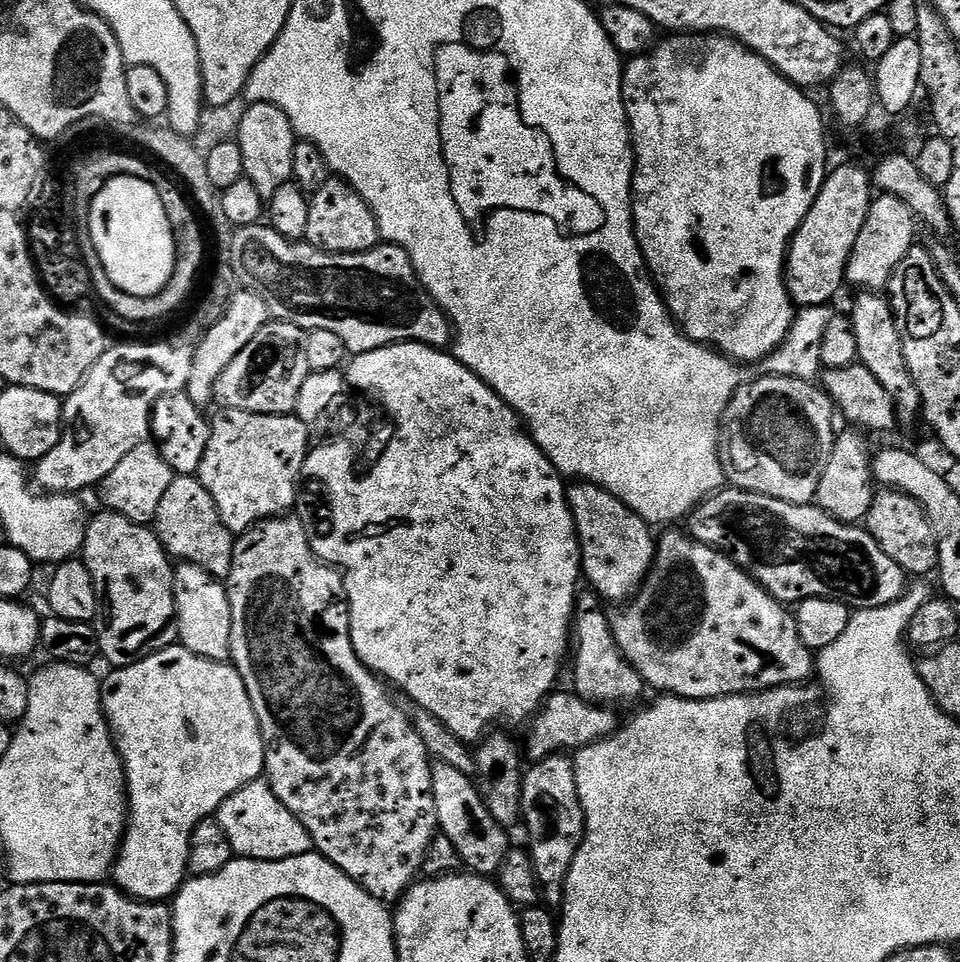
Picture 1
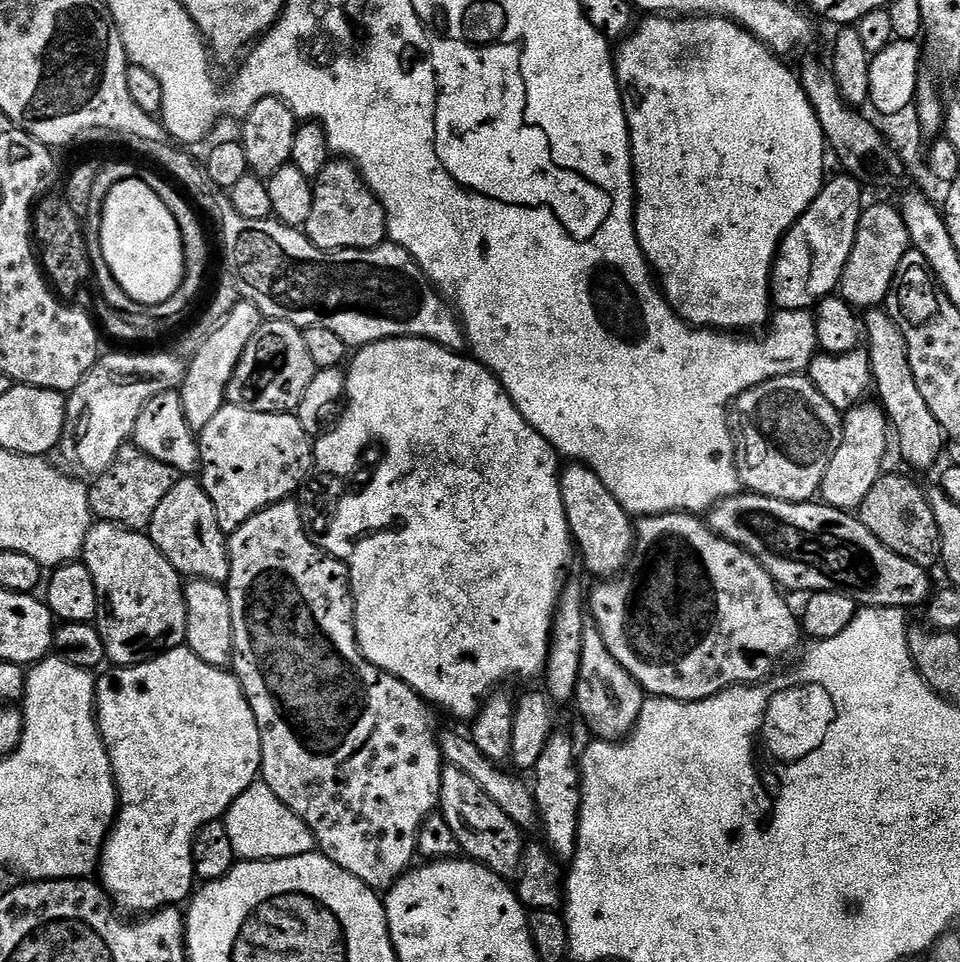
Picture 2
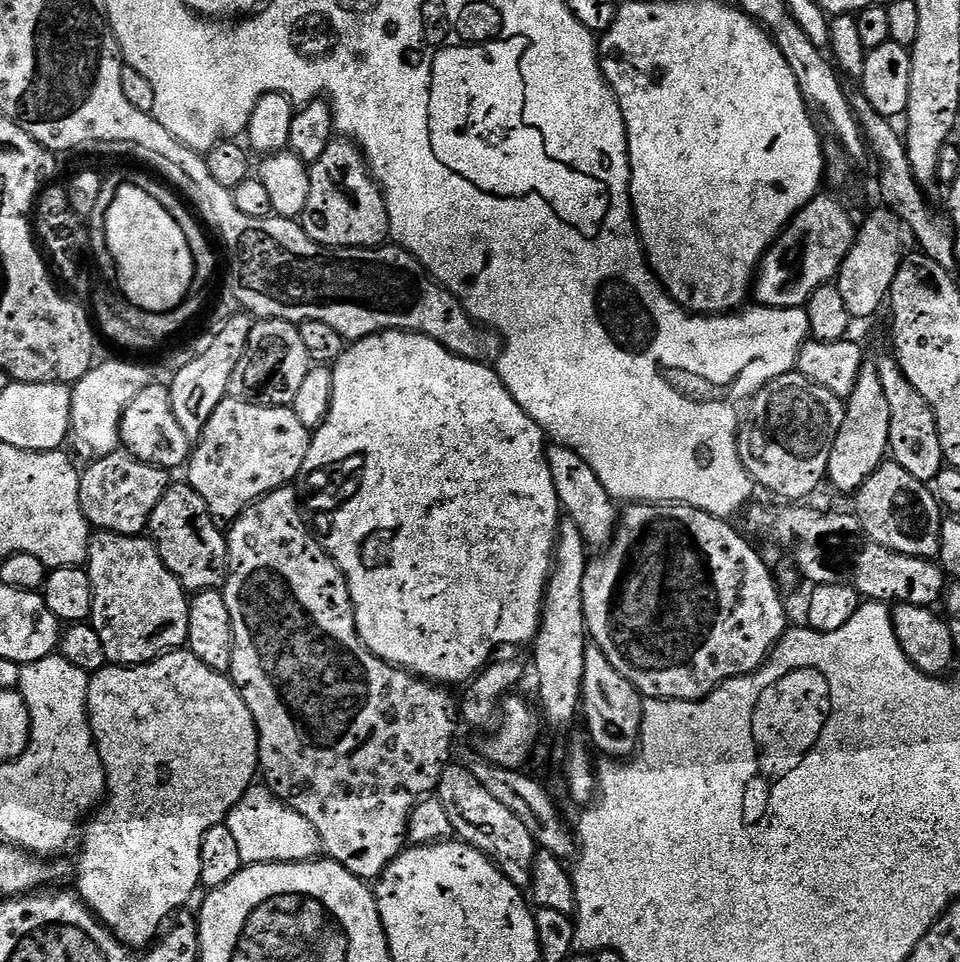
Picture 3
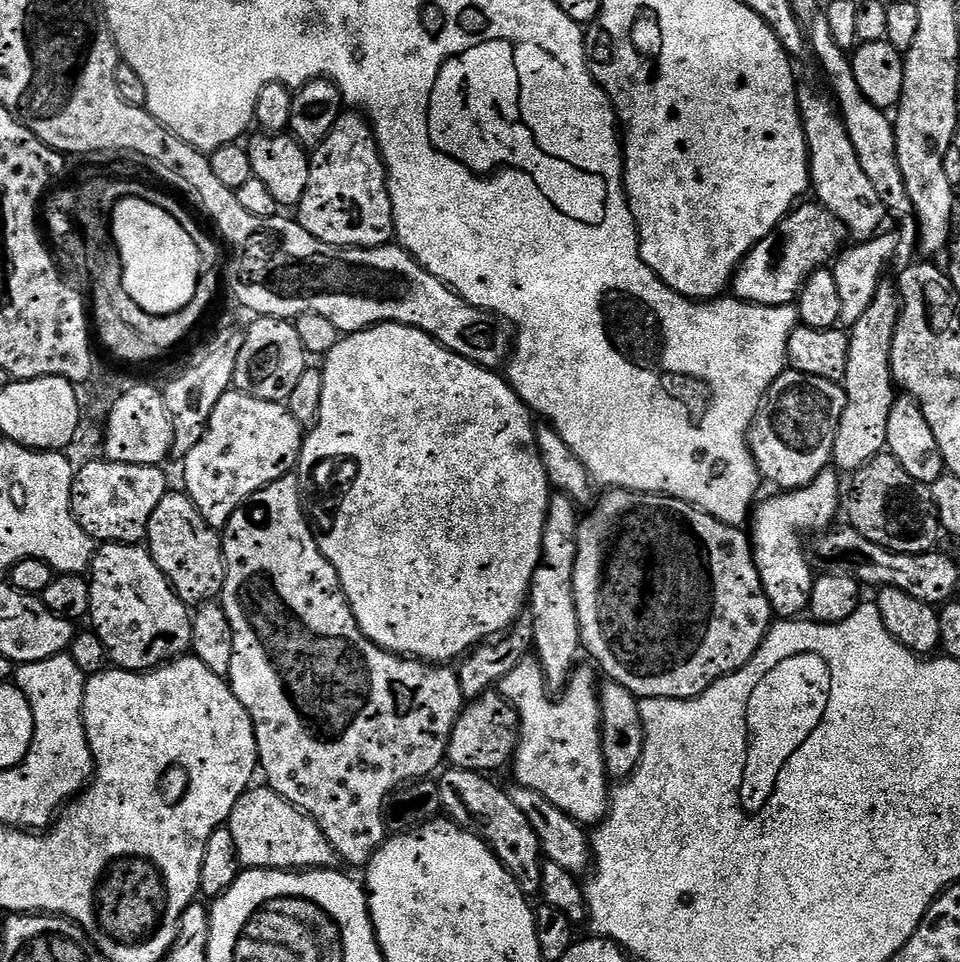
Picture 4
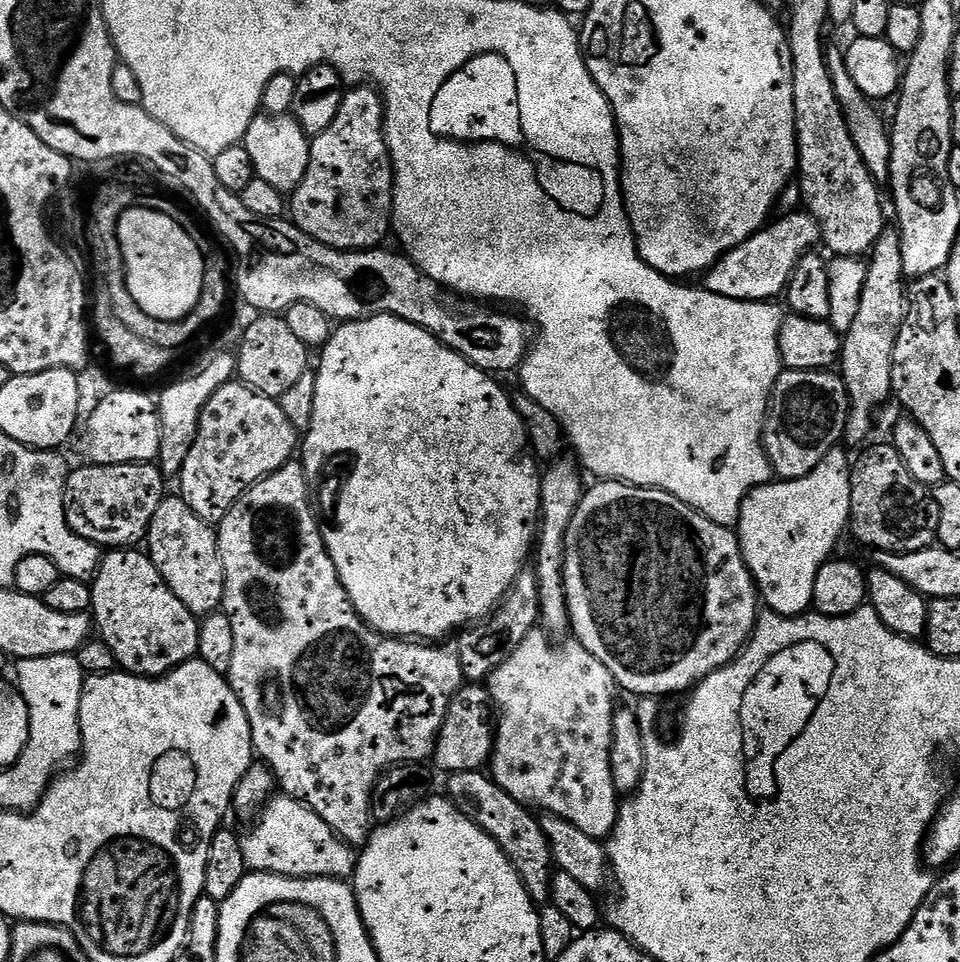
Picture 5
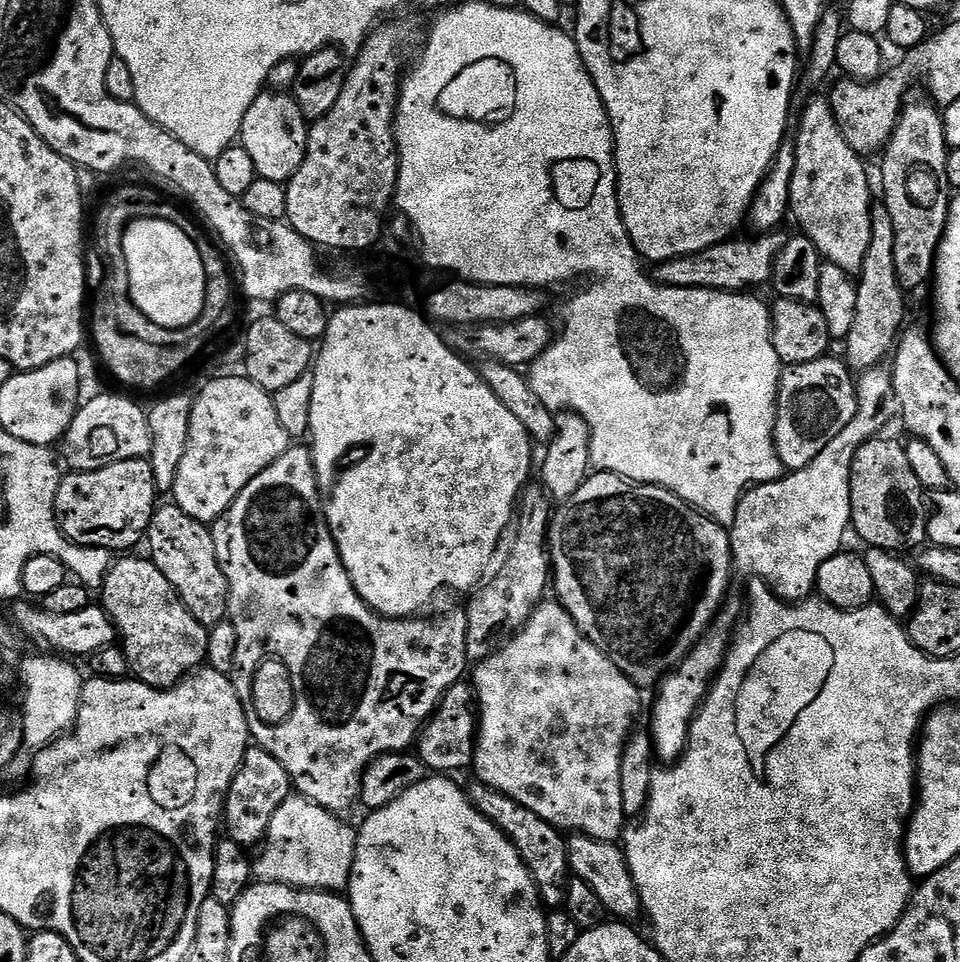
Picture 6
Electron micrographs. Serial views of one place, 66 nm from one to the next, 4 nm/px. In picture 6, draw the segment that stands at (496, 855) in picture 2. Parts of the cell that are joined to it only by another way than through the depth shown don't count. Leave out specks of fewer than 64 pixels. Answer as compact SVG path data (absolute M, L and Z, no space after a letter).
M472 782L472 785L467 785L466 791L473 806L494 826L498 826L498 830L502 830L502 834L506 834L506 838L510 838L518 850L522 862L530 870L532 881L536 883L541 905L548 910L563 909L568 882L572 876L565 833L538 818L534 810L526 810L526 806L514 802L514 798L506 798L506 794L495 792L490 786Z

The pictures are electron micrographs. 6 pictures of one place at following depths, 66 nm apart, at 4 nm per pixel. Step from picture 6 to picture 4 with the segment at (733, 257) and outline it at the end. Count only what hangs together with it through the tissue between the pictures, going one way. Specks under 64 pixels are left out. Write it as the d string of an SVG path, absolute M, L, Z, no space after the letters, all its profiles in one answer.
M801 203L793 208L769 236L762 238L744 255L744 261L737 268L730 285L735 299L744 300L747 304L765 304L767 308L793 303L809 274L833 263L842 248L840 239L845 239L846 232L834 213L819 203L811 203Z

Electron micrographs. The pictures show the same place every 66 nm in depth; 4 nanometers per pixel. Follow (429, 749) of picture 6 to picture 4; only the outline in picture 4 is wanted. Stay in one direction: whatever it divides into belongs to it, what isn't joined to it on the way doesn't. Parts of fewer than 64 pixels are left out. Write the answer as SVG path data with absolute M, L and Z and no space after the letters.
M493 690L465 703L460 716L454 722L454 730L448 743L447 763L453 768L496 774L499 768L507 769L516 754L516 743L520 737L520 719L514 706Z

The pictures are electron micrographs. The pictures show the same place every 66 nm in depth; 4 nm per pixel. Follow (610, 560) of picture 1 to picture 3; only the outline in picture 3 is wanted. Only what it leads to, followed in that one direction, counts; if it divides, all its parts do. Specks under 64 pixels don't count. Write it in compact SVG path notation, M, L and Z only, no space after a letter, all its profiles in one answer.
M553 443L548 449L548 461L563 515L578 526L589 549L603 549L612 541L618 519L618 508L612 495L602 486L598 474L594 474L594 470L590 470L590 466L572 448Z

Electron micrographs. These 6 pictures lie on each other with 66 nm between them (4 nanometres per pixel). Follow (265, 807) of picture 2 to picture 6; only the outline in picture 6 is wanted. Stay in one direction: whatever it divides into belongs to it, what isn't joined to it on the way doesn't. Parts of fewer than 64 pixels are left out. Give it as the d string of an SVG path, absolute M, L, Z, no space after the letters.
M289 796L270 820L270 830L259 849L260 857L254 860L254 876L261 884L281 884L291 888L307 888L313 892L343 893L350 882L356 853L356 832L348 824L343 824L341 817L334 812L327 812L322 806L310 802L304 796Z

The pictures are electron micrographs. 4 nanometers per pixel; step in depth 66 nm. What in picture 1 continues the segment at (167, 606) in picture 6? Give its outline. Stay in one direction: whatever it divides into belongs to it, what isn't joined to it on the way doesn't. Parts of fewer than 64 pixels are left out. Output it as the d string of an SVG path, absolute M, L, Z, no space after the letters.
M100 510L93 520L91 517L87 521L82 559L97 586L108 584L108 596L101 595L98 600L98 623L95 630L100 643L100 656L108 659L109 665L125 668L177 643L176 599L172 577L174 564L149 525L135 524L130 522L130 518L119 516L116 512Z

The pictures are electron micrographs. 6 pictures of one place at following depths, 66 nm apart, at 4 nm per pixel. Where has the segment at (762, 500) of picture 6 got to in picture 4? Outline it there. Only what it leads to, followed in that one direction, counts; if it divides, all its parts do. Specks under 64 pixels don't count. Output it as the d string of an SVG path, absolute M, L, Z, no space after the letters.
M825 470L814 478L805 488L793 488L791 490L780 490L769 500L761 499L755 505L750 516L750 539L752 542L752 557L756 559L758 574L762 578L762 586L766 590L768 600L772 603L773 613L780 618L796 618L807 613L810 594L812 593L812 581L814 571L808 565L810 561L809 553L806 551L806 540L804 536L811 537L833 527L832 519L836 516L836 511L842 508L842 488L840 492L841 477L835 471Z

